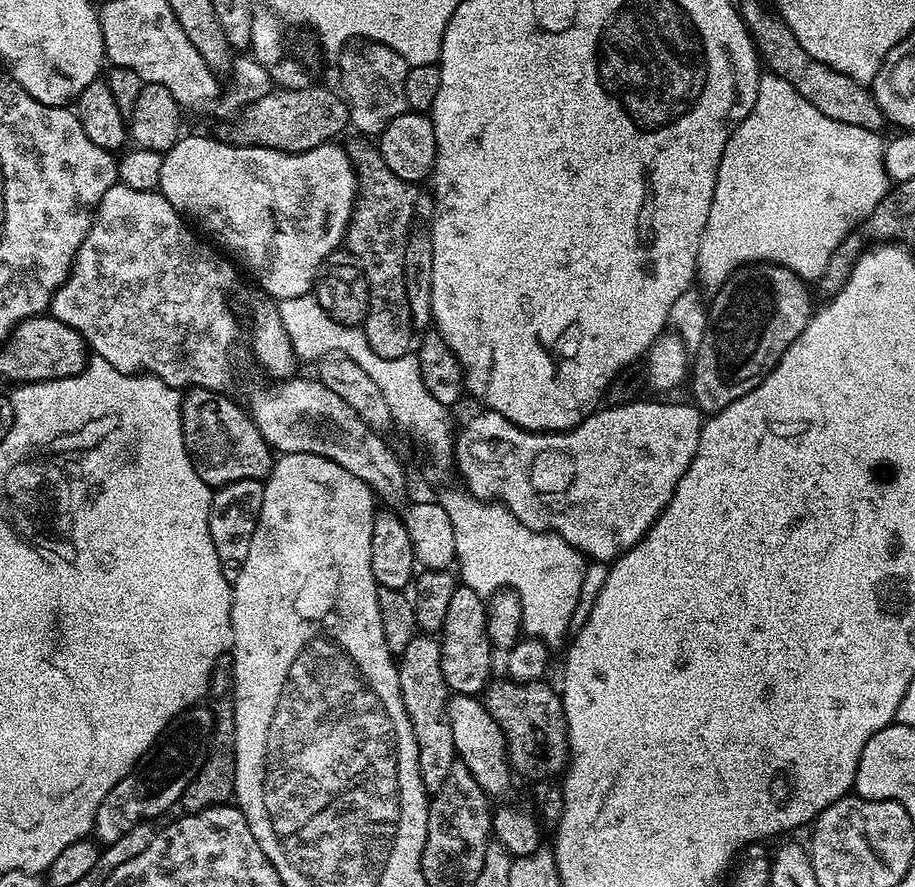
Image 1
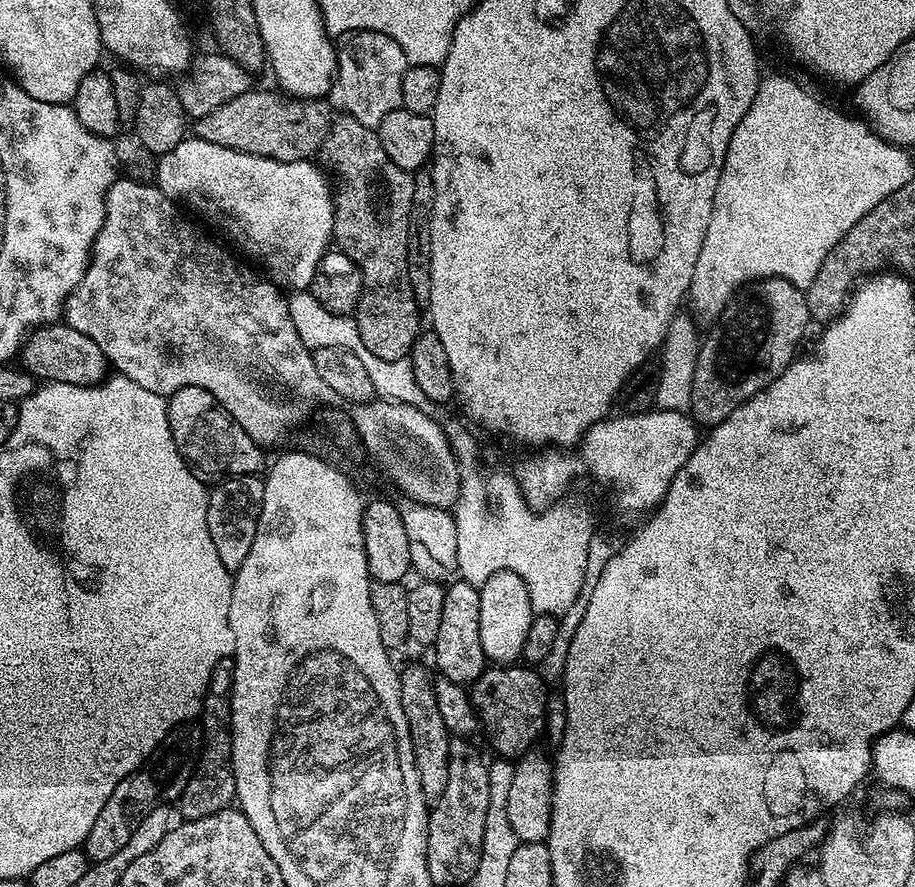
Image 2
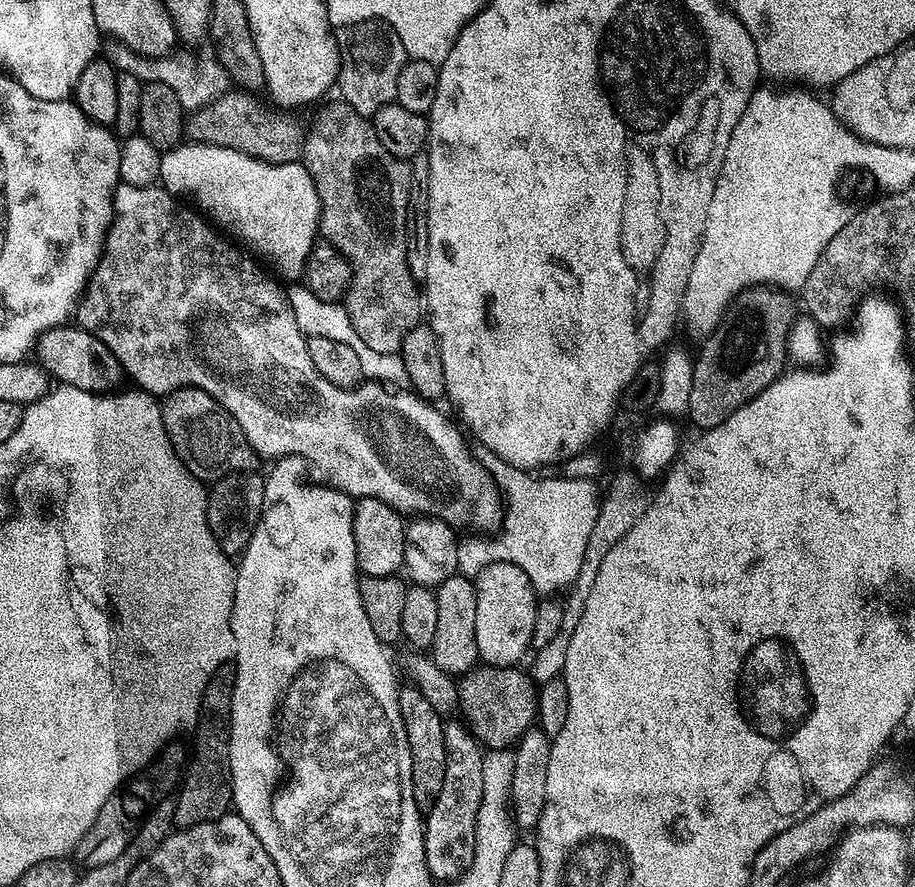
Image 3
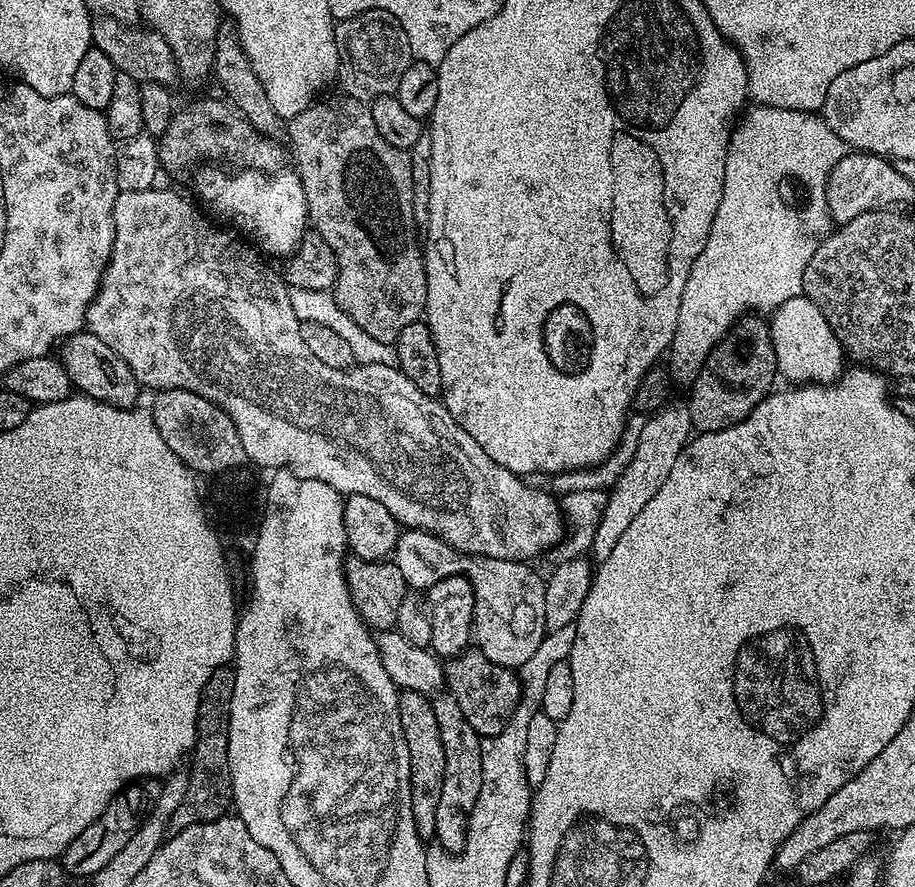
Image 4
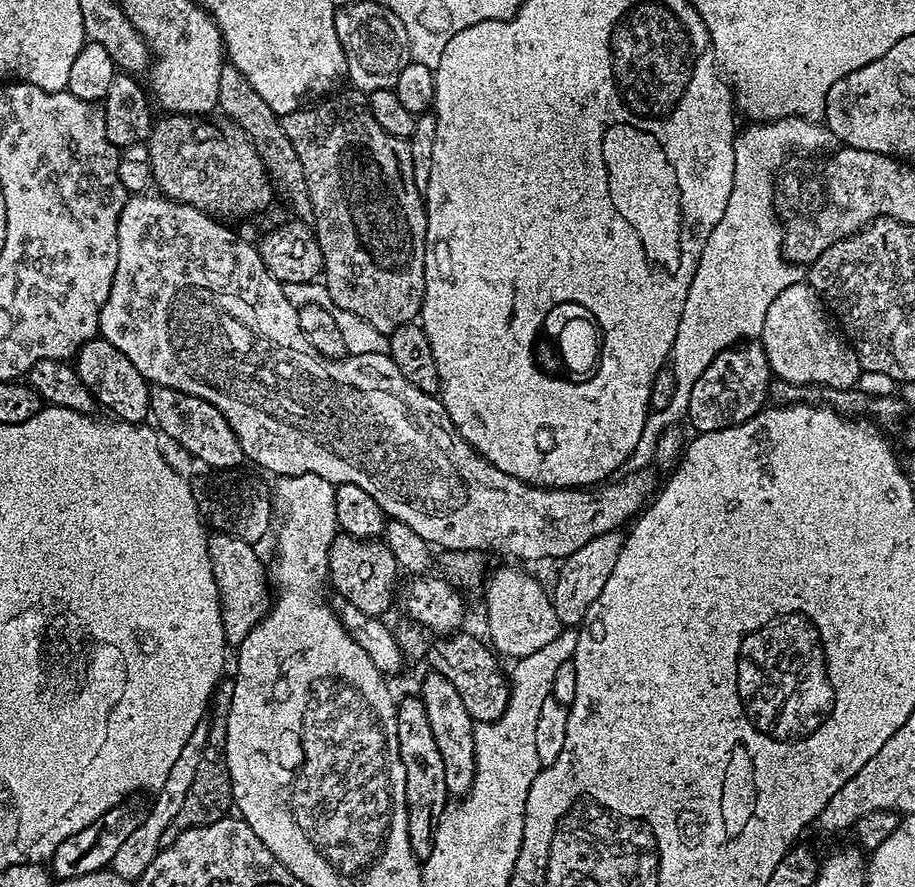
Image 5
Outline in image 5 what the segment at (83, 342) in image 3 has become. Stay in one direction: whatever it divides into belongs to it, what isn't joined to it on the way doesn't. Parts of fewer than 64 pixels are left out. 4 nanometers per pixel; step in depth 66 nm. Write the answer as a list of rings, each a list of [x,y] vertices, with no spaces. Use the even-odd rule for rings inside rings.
[[[97,338],[86,342],[78,349],[74,357],[74,367],[78,378],[82,378],[84,385],[96,397],[99,407],[109,408],[111,415],[117,420],[125,420],[131,424],[142,424],[149,419],[152,407],[150,394],[152,388],[148,380],[138,370],[134,370],[134,362],[122,354],[110,342]]]

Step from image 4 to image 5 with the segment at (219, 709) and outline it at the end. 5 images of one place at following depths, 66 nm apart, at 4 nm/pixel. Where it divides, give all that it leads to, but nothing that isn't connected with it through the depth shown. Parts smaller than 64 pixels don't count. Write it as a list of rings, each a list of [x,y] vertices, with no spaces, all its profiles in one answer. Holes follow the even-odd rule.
[[[221,679],[213,691],[210,702],[209,736],[207,746],[203,752],[200,766],[196,771],[196,776],[186,794],[186,799],[182,804],[182,809],[178,810],[177,817],[171,826],[166,828],[159,842],[161,849],[166,849],[175,841],[180,833],[186,829],[194,829],[198,826],[209,825],[212,822],[224,819],[233,807],[232,803],[232,783],[230,782],[230,772],[228,763],[225,760],[224,747],[226,746],[226,730],[228,729],[228,716],[230,702],[232,701],[234,682],[231,679]]]

